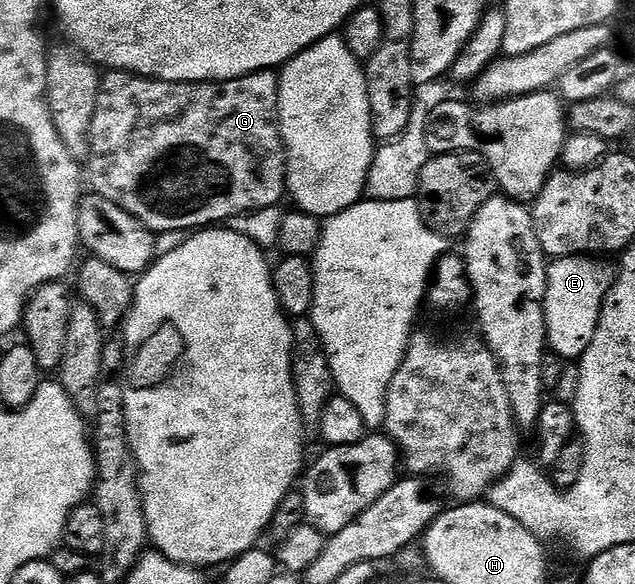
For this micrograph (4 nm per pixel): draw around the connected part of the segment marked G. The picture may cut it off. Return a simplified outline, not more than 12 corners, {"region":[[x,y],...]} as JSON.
{"region":[[274,71],[102,73],[85,172],[149,231],[287,190]]}

